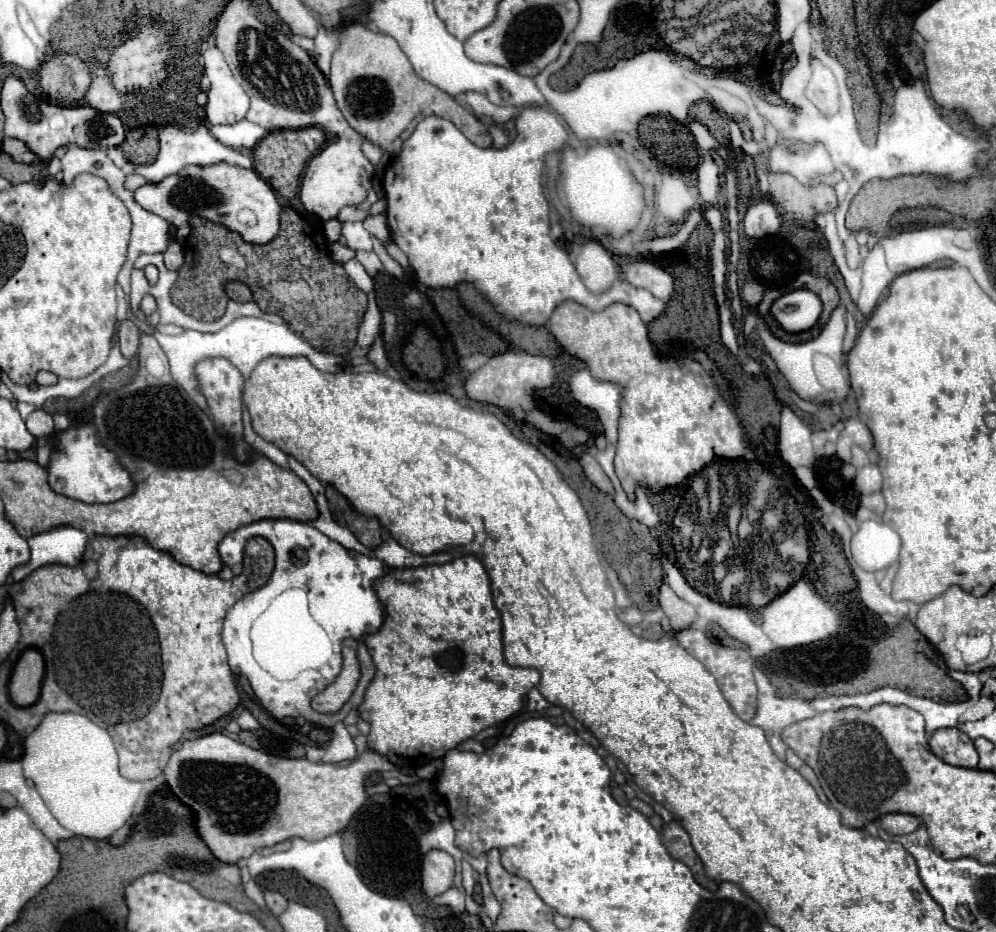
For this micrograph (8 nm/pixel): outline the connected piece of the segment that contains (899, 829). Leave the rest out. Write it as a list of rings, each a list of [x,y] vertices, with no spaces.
[[[884,814],[880,822],[888,834],[910,834],[920,826],[920,820],[912,814]]]

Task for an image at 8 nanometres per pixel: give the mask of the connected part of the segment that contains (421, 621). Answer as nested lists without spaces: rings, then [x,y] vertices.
[[[394,538],[382,542],[382,554],[374,548],[372,556],[382,560],[390,570],[386,578],[376,582],[376,592],[386,606],[384,626],[376,634],[366,636],[368,652],[376,664],[376,676],[370,682],[364,704],[360,704],[358,712],[364,720],[370,722],[368,748],[394,760],[434,760],[442,758],[446,750],[452,750],[460,742],[472,738],[485,740],[492,737],[498,722],[514,716],[528,694],[528,712],[536,712],[544,718],[554,718],[562,714],[560,706],[554,706],[542,698],[542,694],[534,688],[540,680],[540,672],[534,668],[514,668],[508,666],[502,654],[502,634],[496,626],[496,608],[490,592],[490,578],[482,562],[468,554],[452,560],[450,552],[418,556],[400,546]]]

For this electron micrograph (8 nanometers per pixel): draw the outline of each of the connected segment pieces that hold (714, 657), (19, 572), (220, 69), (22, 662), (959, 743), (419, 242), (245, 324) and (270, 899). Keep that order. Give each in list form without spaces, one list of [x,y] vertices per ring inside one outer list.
[[[692,628],[680,630],[680,632],[676,632],[676,640],[684,650],[688,650],[688,654],[698,658],[708,668],[708,672],[716,678],[716,682],[718,682],[724,698],[732,706],[732,710],[742,720],[750,722],[754,718],[754,714],[756,714],[756,682],[754,682],[754,674],[752,674],[754,658],[746,650],[728,648],[728,646],[712,642],[702,630],[692,630]]]
[[[60,526],[44,534],[36,534],[28,538],[30,546],[30,562],[18,566],[12,572],[14,582],[22,582],[28,574],[38,570],[46,564],[64,564],[64,566],[78,566],[82,560],[82,552],[86,548],[88,536],[74,528],[74,526]]]
[[[218,48],[204,52],[204,68],[212,86],[208,92],[206,118],[210,124],[234,124],[248,112],[250,98],[232,78],[232,72]]]
[[[36,648],[24,650],[10,676],[10,698],[16,706],[30,706],[38,700],[44,678],[44,660]]]
[[[944,728],[934,732],[930,736],[930,748],[940,760],[952,766],[960,766],[960,768],[978,766],[978,752],[972,740],[956,728]]]
[[[528,106],[524,108],[524,112],[516,118],[516,140],[504,148],[504,150],[496,150],[496,148],[478,148],[476,144],[472,144],[452,122],[444,120],[444,118],[438,118],[438,116],[428,116],[424,118],[414,134],[404,142],[402,146],[402,152],[398,156],[398,160],[392,160],[386,168],[386,174],[384,174],[384,192],[386,192],[386,202],[388,202],[388,210],[386,210],[386,218],[388,218],[388,226],[390,226],[390,234],[392,234],[392,240],[398,244],[398,248],[408,256],[410,260],[410,266],[416,274],[416,278],[428,286],[428,288],[454,288],[456,284],[460,282],[472,282],[482,294],[486,294],[486,298],[496,306],[496,310],[500,314],[504,314],[506,318],[510,320],[520,320],[522,324],[530,324],[530,326],[544,326],[550,325],[550,316],[554,312],[554,308],[560,304],[560,302],[578,302],[590,310],[604,310],[606,306],[614,304],[614,302],[622,302],[622,304],[628,304],[632,308],[638,310],[638,314],[642,316],[642,320],[648,324],[652,320],[656,320],[662,312],[664,312],[664,302],[654,298],[648,290],[642,290],[642,288],[636,288],[632,284],[628,284],[626,280],[616,280],[612,284],[612,288],[604,294],[592,294],[584,288],[584,284],[580,282],[568,254],[550,238],[550,222],[548,222],[548,202],[544,198],[544,190],[542,190],[542,160],[548,152],[554,152],[554,150],[562,150],[568,142],[568,130],[566,126],[562,124],[560,116],[556,116],[554,112],[546,110],[546,108],[540,108],[540,106]]]
[[[238,318],[232,324],[228,324],[226,328],[222,328],[220,332],[214,332],[214,334],[202,334],[202,332],[186,330],[186,332],[178,334],[178,336],[166,336],[166,334],[158,334],[158,332],[154,336],[156,336],[158,344],[162,346],[162,350],[166,352],[166,356],[170,360],[172,378],[180,386],[184,386],[184,390],[188,390],[190,398],[202,410],[206,410],[206,400],[196,390],[196,380],[194,380],[192,370],[194,370],[196,362],[200,362],[204,358],[210,358],[210,356],[228,358],[244,374],[244,378],[248,378],[252,374],[252,370],[256,368],[256,364],[262,358],[268,358],[272,354],[274,356],[304,356],[304,358],[308,358],[312,362],[312,366],[316,366],[322,372],[338,372],[338,370],[344,368],[344,358],[318,352],[302,336],[298,336],[296,332],[292,332],[286,324],[274,324],[274,322],[268,322],[264,318]]]
[[[266,890],[264,892],[264,898],[266,898],[266,906],[270,908],[270,912],[274,916],[280,916],[284,910],[286,910],[286,904],[288,900],[280,894],[280,892],[272,892],[272,890]]]

